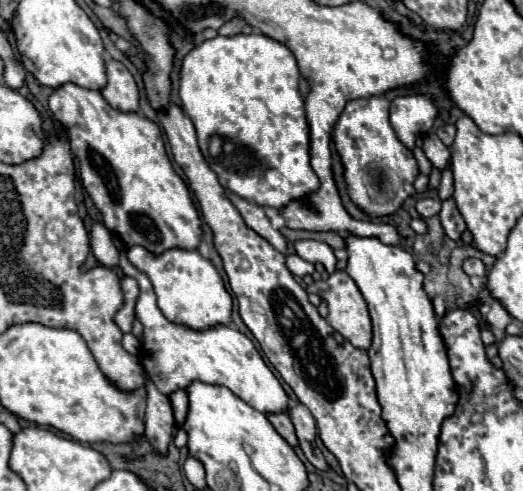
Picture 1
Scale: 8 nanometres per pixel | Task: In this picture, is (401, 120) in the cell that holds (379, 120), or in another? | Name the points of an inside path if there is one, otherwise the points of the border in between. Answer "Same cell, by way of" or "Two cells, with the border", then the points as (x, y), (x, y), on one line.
Two cells, with the border (391, 102), (388, 108), (390, 124), (394, 132), (396, 132), (398, 140), (401, 140), (408, 150), (413, 151)

